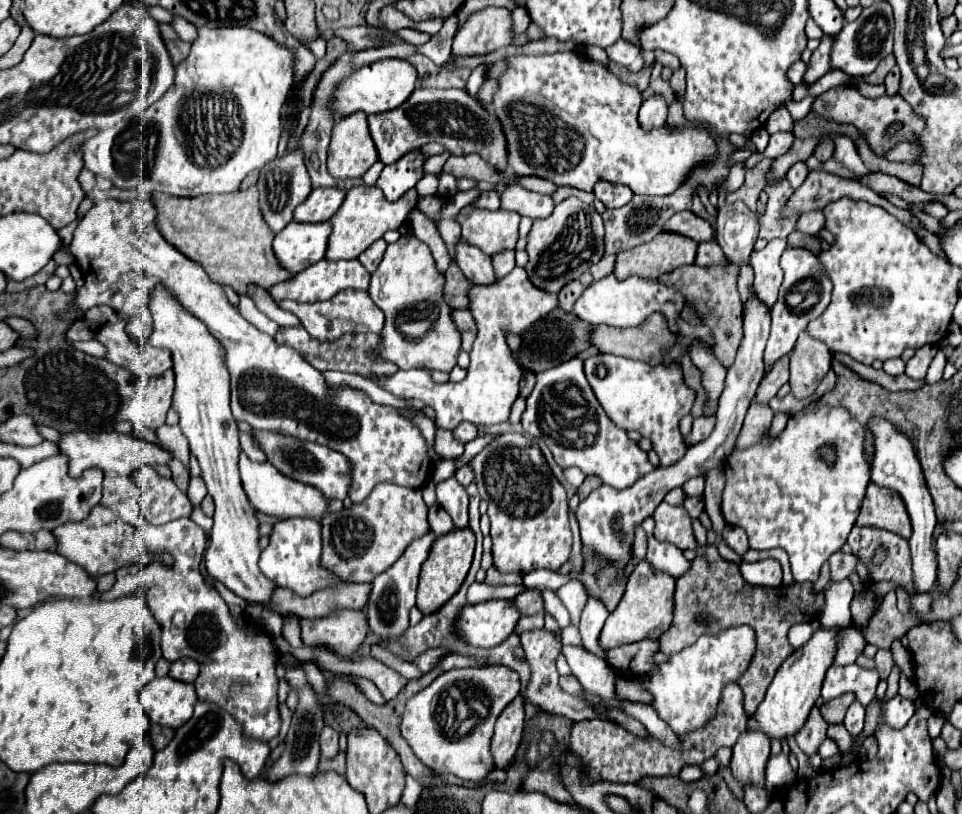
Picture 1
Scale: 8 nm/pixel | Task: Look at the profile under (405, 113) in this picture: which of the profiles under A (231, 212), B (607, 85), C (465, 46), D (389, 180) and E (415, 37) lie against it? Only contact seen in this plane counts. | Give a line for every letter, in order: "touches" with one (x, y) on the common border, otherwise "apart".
A: apart
B: touches (503, 135)
C: apart
D: touches (403, 155)
E: apart

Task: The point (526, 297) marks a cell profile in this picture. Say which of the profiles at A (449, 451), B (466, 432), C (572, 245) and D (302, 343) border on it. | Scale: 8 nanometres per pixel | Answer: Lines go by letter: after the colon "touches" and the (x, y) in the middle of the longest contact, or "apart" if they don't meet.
A: touches (445, 428)
B: touches (466, 421)
C: touches (535, 285)
D: touches (387, 375)

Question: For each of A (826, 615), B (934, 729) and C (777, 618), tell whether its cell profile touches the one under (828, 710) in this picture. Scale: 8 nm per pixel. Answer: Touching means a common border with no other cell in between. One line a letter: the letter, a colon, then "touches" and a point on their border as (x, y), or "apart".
A: apart
B: apart
C: apart

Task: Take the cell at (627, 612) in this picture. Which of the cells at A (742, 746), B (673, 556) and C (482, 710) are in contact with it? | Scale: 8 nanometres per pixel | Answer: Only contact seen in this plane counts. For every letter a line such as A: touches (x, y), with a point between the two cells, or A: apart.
A: apart
B: touches (658, 569)
C: apart

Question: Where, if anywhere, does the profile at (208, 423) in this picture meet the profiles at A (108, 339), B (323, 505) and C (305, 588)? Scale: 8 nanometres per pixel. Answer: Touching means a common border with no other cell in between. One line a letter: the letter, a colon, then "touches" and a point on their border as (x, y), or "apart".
A: touches (164, 348)
B: touches (243, 486)
C: touches (263, 573)

